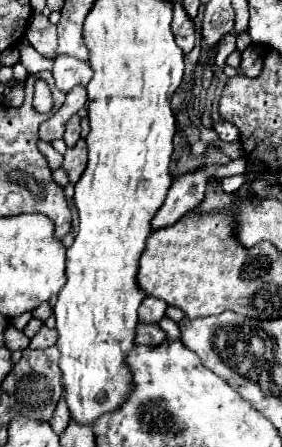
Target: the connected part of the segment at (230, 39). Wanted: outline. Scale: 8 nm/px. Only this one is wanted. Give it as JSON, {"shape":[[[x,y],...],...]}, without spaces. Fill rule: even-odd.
{"shape":[[[234,32],[225,34],[220,40],[215,52],[215,64],[223,69],[227,57],[236,49],[236,35]]]}

